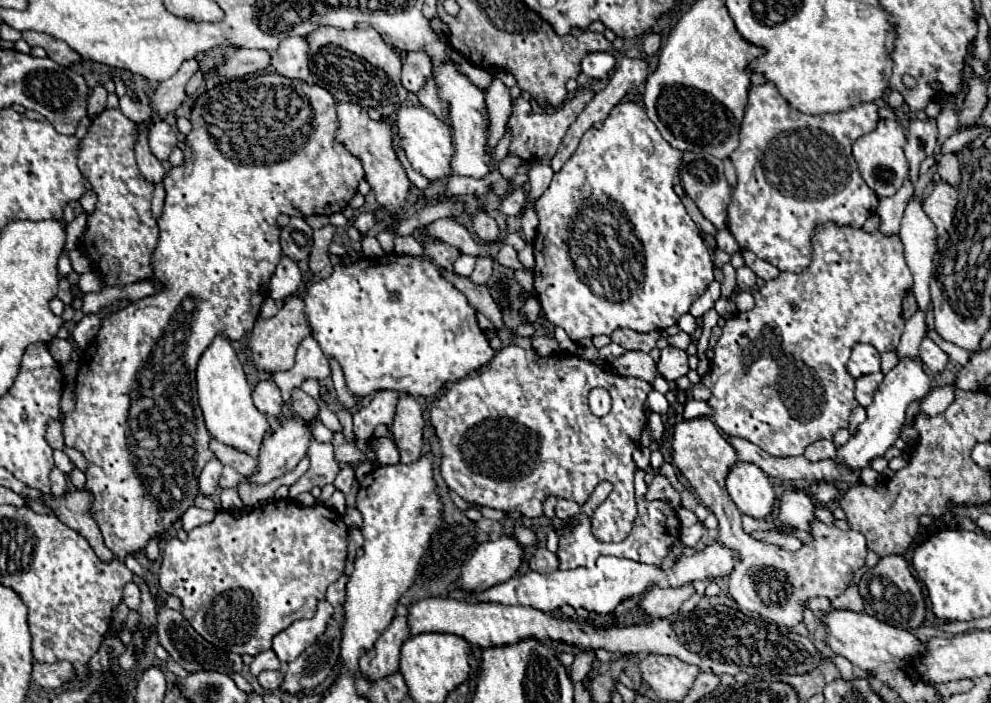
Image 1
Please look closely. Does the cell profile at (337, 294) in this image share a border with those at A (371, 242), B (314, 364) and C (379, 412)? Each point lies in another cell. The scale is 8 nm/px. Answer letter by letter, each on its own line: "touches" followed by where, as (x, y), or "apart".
A: touches (376, 257)
B: touches (319, 346)
C: touches (385, 389)

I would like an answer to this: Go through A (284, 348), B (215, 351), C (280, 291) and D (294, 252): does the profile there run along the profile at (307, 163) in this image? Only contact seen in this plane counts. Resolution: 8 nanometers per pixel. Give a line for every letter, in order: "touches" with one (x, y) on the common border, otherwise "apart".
A: touches (254, 324)
B: touches (196, 381)
C: touches (272, 274)
D: touches (279, 243)

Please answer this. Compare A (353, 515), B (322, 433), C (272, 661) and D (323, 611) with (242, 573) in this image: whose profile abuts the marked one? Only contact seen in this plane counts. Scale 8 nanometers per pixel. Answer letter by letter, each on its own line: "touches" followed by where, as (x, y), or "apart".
A: touches (345, 522)
B: apart
C: touches (262, 650)
D: touches (296, 620)

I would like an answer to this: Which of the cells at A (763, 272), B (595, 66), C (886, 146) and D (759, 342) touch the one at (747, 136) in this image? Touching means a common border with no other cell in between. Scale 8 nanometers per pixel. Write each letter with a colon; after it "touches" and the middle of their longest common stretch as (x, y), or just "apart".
A: touches (762, 258)
B: apart
C: touches (857, 163)
D: touches (812, 244)

